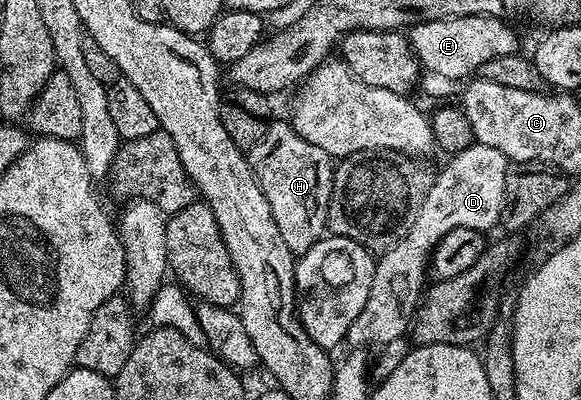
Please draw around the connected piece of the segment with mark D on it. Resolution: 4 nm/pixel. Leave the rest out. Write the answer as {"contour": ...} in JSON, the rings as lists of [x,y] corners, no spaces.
{"contour":[[[474,144],[463,152],[452,155],[449,162],[441,171],[436,171],[433,179],[433,187],[427,192],[423,206],[419,209],[415,222],[399,244],[395,244],[393,249],[386,250],[376,259],[374,276],[371,280],[370,296],[363,306],[359,316],[355,317],[355,322],[351,324],[350,330],[346,332],[344,341],[353,345],[353,348],[363,348],[359,346],[373,346],[373,348],[383,347],[388,341],[395,337],[406,336],[411,326],[411,319],[417,312],[417,307],[427,289],[427,271],[429,260],[433,256],[433,250],[443,240],[447,232],[455,228],[471,228],[482,232],[489,232],[489,229],[500,223],[503,212],[503,192],[507,184],[507,172],[510,168],[510,161],[499,152],[499,148],[487,148],[480,144]]]}

